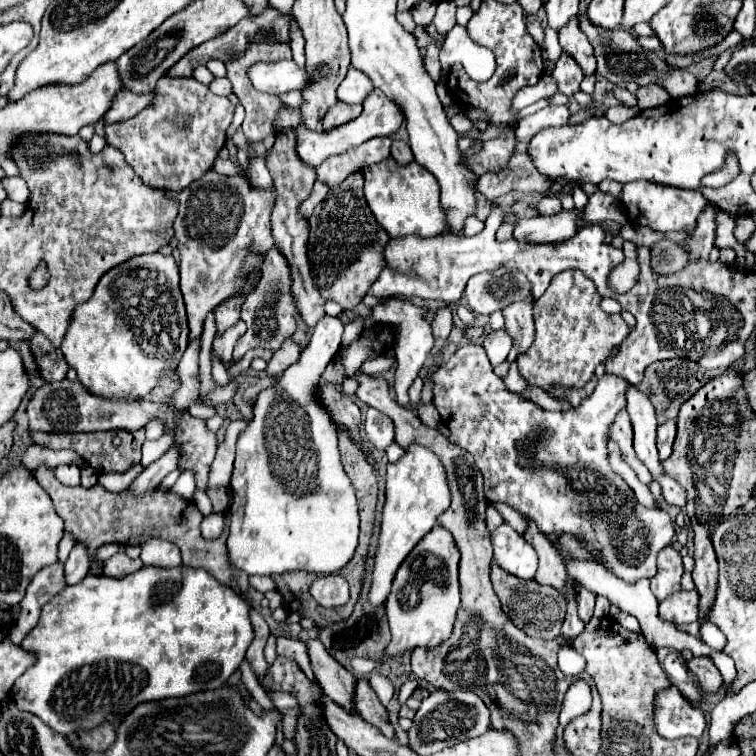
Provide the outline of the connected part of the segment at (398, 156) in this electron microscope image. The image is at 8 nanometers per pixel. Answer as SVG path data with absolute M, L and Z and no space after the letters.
M394 140L394 142L392 142L390 156L392 156L392 158L398 162L398 164L408 164L410 160L414 160L412 150L410 150L408 142L402 142L402 140Z

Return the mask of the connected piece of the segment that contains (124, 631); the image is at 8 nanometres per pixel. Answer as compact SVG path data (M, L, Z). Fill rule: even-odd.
M144 566L126 578L86 576L44 604L38 624L22 642L24 650L36 654L36 662L14 682L12 700L52 730L72 734L104 722L118 726L142 702L216 690L238 670L254 638L248 610L246 600L200 568Z

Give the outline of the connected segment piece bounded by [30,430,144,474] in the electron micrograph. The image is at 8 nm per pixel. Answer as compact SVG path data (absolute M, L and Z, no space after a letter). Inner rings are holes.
M118 430L116 436L122 440L120 448L112 446L112 432L86 432L86 434L38 434L38 432L30 432L30 438L34 440L34 444L52 448L52 450L62 450L62 448L72 448L76 450L82 460L92 466L98 474L104 472L124 472L130 466L140 462L140 448L144 444L144 430L138 432L126 432L126 430Z

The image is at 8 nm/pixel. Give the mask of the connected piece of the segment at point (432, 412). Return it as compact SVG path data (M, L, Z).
M420 402L420 404L418 404L418 416L420 416L420 420L422 420L426 426L430 426L430 428L436 428L438 422L440 422L440 414L438 414L438 410L432 406L432 402Z

